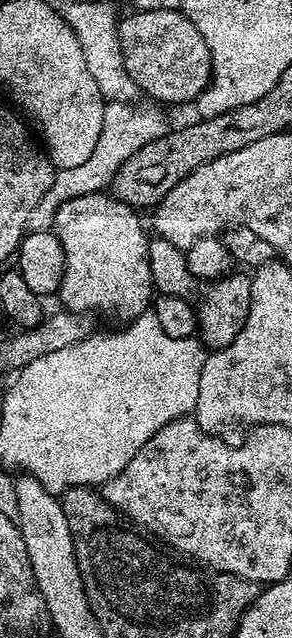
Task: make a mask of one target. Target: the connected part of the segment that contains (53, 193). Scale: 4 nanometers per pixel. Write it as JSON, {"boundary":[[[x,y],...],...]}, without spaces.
{"boundary":[[[108,102],[104,105],[104,121],[102,132],[94,152],[82,162],[82,166],[73,168],[61,168],[55,173],[52,184],[44,192],[44,196],[37,202],[36,208],[31,214],[31,227],[36,230],[44,230],[53,223],[54,213],[69,200],[77,200],[79,196],[94,196],[101,190],[111,185],[120,164],[126,162],[136,150],[142,149],[148,142],[166,135],[170,129],[170,123],[159,107],[135,108],[135,103]]]}

